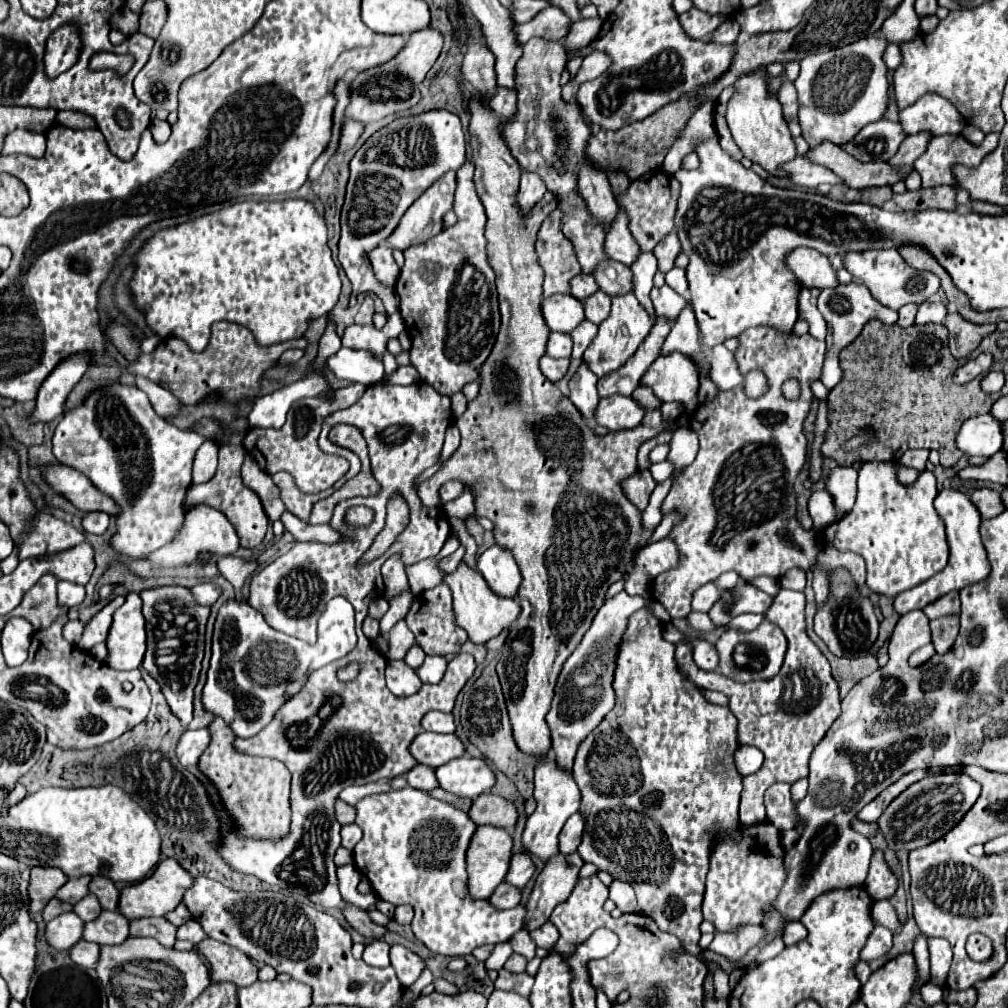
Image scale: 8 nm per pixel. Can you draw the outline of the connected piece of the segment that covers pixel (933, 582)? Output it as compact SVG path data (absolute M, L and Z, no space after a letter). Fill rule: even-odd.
M942 489L934 501L934 507L936 507L936 511L942 517L944 527L946 527L946 541L950 547L948 565L940 573L930 577L928 581L920 583L918 587L900 593L894 599L894 609L898 615L906 615L912 609L924 609L928 603L936 601L938 597L942 597L950 591L960 591L962 587L972 585L976 581L982 581L990 573L990 563L986 559L986 551L984 551L982 541L980 541L980 513L974 507L974 503L956 489Z

